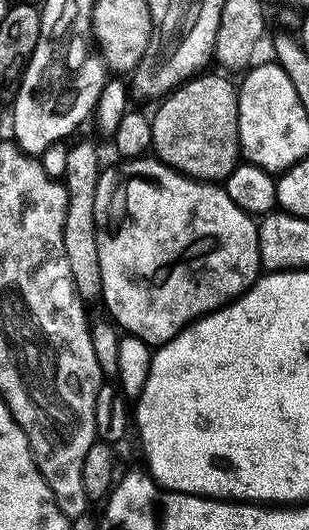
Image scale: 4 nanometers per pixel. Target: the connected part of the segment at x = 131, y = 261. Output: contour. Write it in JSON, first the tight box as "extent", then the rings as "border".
{"extent":[95,158,262,346],"border":[[[129,158],[117,162],[114,168],[107,167],[100,173],[98,189],[95,193],[95,230],[97,231],[99,267],[102,275],[102,292],[100,299],[105,302],[105,308],[110,312],[112,323],[122,333],[139,338],[150,346],[160,346],[176,336],[201,317],[213,312],[216,308],[224,308],[226,304],[236,300],[248,290],[257,277],[262,275],[261,259],[259,258],[259,238],[257,237],[258,221],[248,216],[231,198],[227,198],[224,187],[213,182],[190,180],[174,168],[168,168],[156,158]]]}

